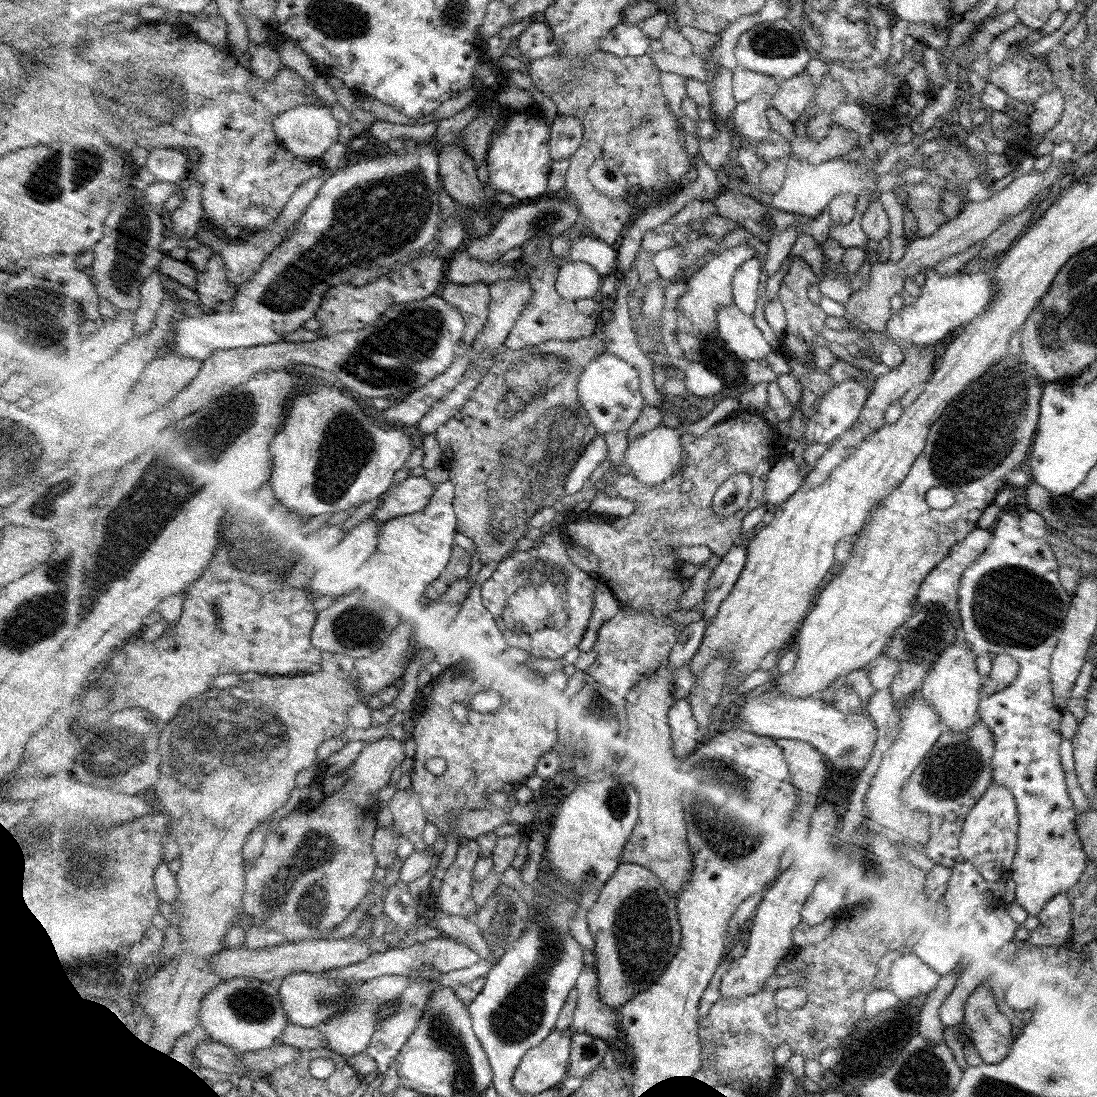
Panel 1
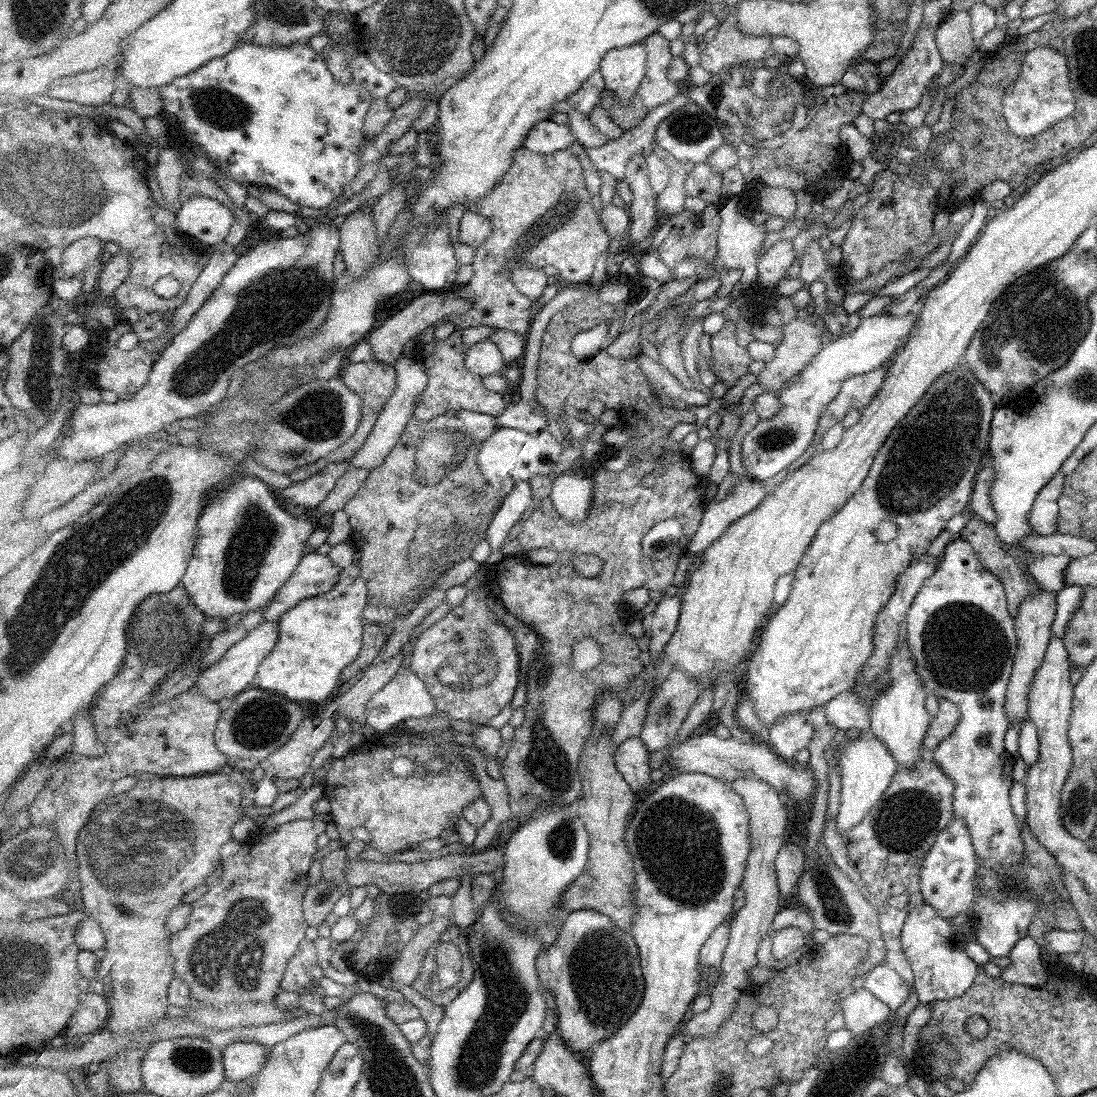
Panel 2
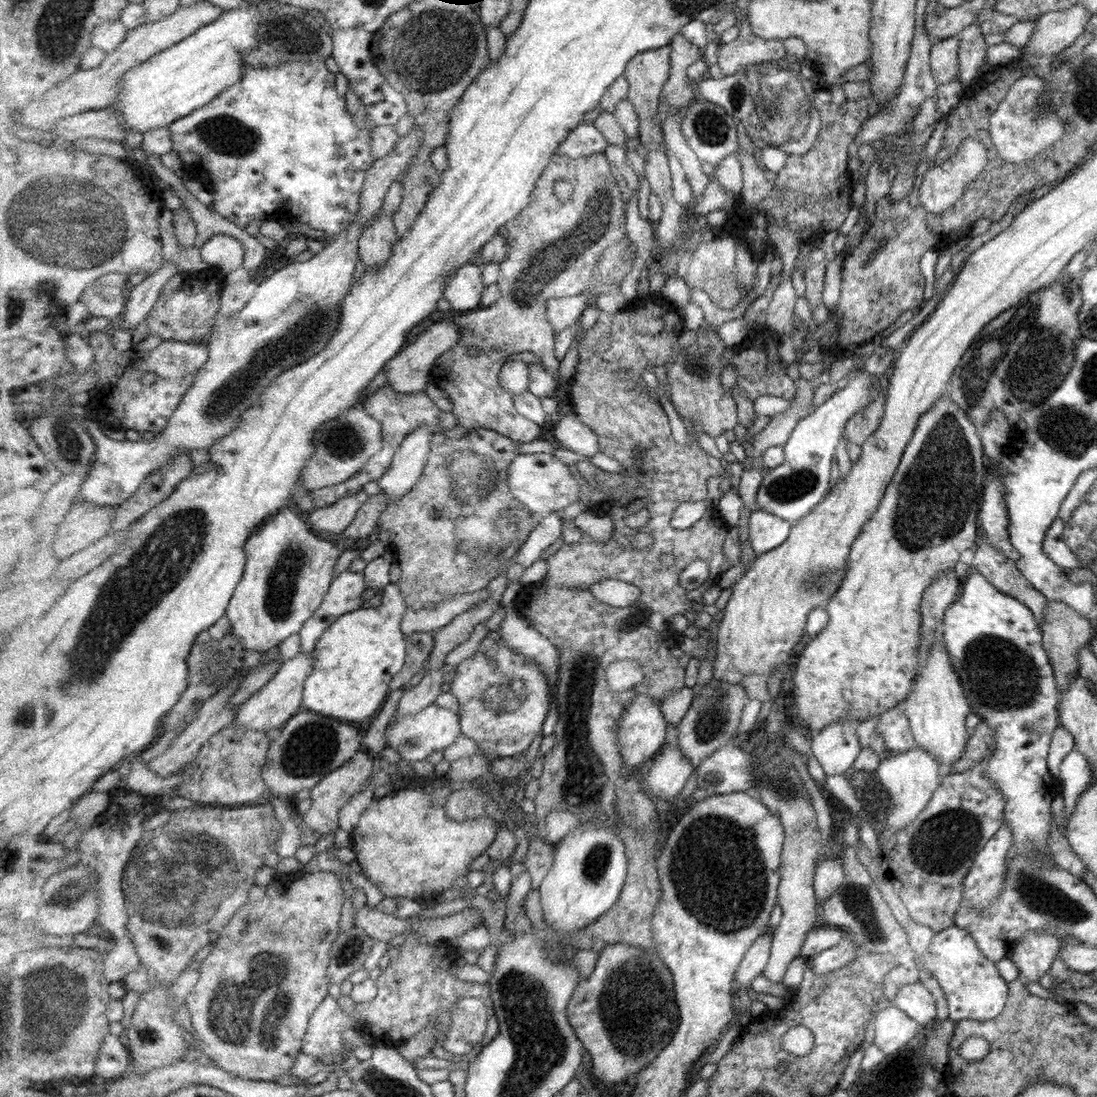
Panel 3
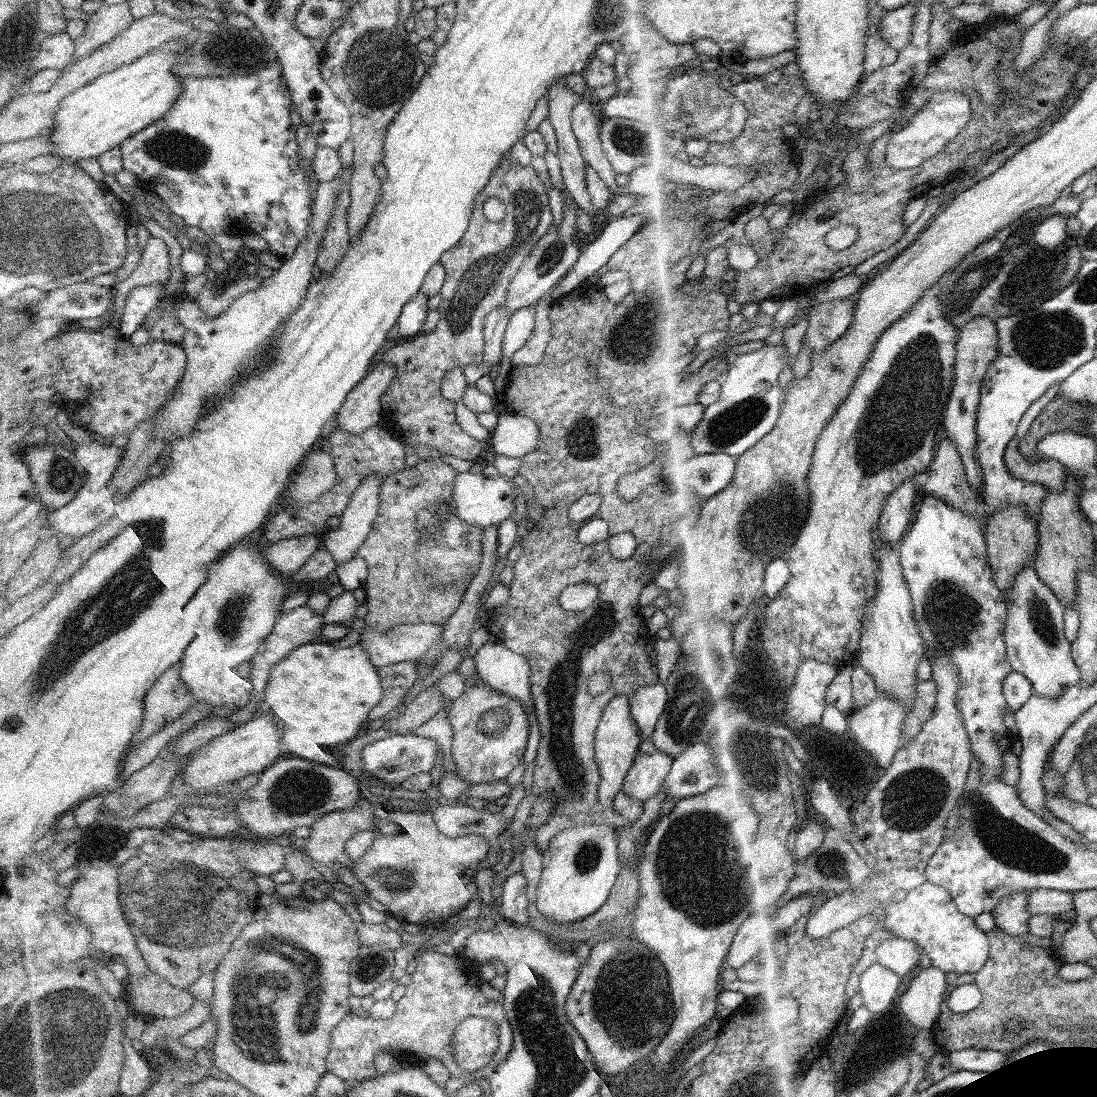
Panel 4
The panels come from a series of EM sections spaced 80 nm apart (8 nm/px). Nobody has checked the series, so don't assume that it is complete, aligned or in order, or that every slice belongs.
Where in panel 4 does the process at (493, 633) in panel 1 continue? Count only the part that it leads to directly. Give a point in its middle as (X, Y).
(394, 759)

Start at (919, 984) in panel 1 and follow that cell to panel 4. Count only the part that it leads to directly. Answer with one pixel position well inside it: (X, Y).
(879, 987)

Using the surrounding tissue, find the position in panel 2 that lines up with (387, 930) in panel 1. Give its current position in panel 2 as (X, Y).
(324, 987)

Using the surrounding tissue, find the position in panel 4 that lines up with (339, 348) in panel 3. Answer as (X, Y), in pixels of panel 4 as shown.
(302, 374)

